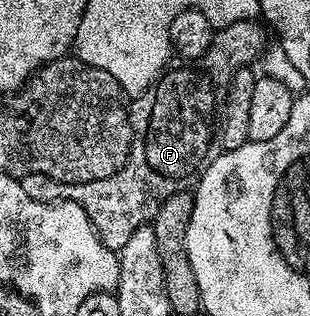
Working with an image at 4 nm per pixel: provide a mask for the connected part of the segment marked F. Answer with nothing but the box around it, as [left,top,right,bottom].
[21,19,268,250]

